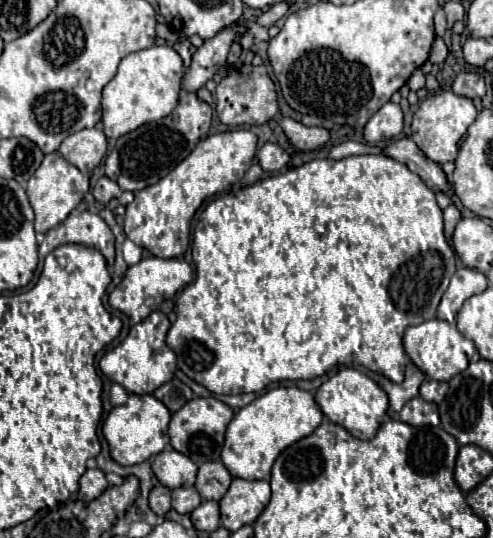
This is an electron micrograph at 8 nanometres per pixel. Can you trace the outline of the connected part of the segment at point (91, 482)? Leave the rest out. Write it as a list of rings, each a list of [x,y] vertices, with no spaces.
[[[88,469],[82,479],[80,479],[80,491],[78,491],[78,497],[84,501],[84,503],[90,503],[94,501],[96,497],[100,497],[106,487],[110,483],[106,481],[106,475],[100,471],[100,469]]]

